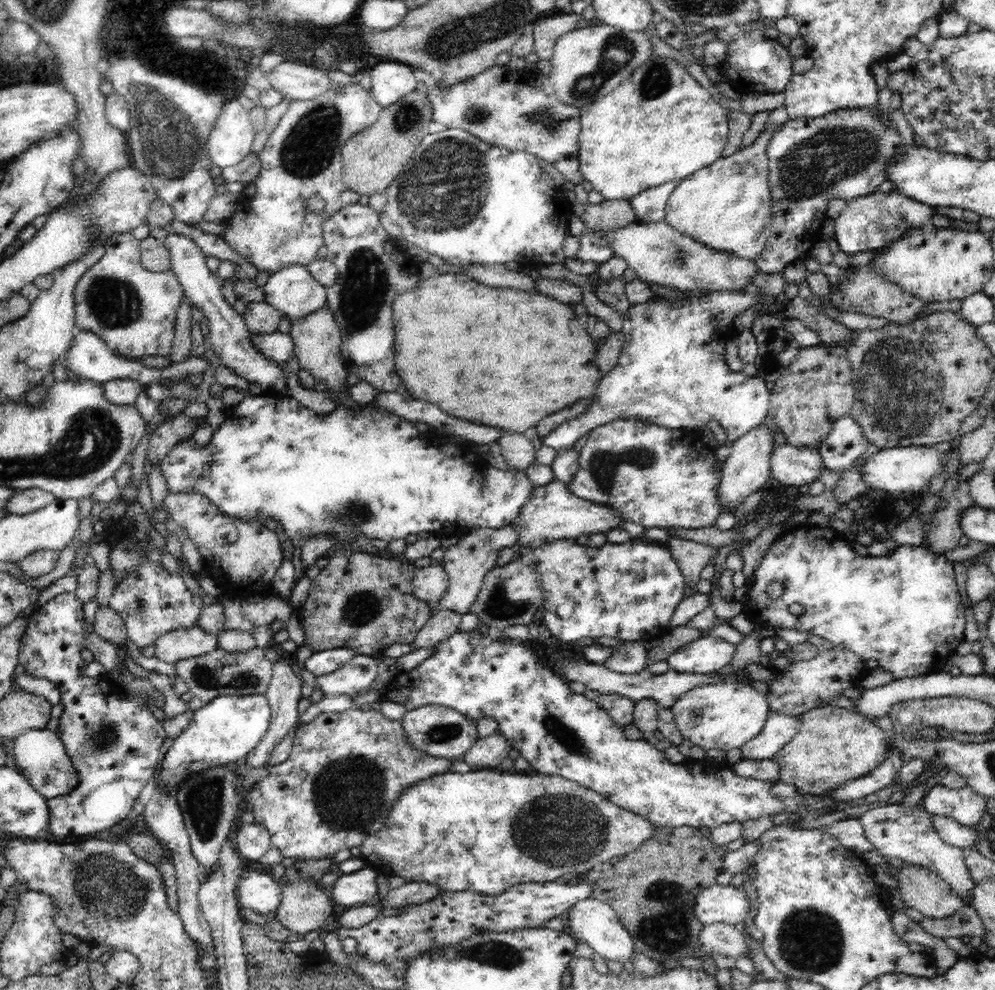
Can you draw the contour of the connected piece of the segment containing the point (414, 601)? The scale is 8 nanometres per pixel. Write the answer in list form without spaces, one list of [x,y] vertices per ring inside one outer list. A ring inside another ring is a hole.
[[[350,546],[327,556],[329,565],[311,580],[308,597],[304,604],[297,608],[304,628],[304,645],[310,645],[314,653],[348,647],[358,655],[374,658],[382,655],[384,650],[393,644],[411,645],[420,629],[432,616],[432,605],[422,602],[413,594],[411,584],[415,571],[412,563],[353,552]]]

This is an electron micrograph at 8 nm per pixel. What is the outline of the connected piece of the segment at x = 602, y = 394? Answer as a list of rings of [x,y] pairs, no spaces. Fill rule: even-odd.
[[[710,291],[704,296],[694,297],[688,302],[669,302],[666,300],[648,300],[632,305],[623,314],[621,328],[624,346],[618,364],[608,371],[594,390],[595,399],[580,416],[558,425],[548,436],[544,436],[543,445],[557,451],[572,448],[585,434],[607,422],[618,419],[645,420],[648,424],[656,424],[672,429],[701,430],[708,422],[715,420],[726,430],[729,441],[736,441],[752,428],[762,424],[768,416],[770,406],[770,390],[766,381],[757,375],[749,376],[744,371],[730,371],[725,346],[736,339],[738,332],[733,320],[750,307],[765,306],[773,303],[775,298],[762,291]]]

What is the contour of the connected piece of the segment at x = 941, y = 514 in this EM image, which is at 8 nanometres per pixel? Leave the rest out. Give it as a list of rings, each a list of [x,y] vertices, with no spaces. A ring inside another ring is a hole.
[[[962,481],[948,498],[947,504],[934,513],[927,523],[927,531],[922,544],[938,556],[958,547],[958,540],[963,536],[960,517],[964,509],[970,509],[975,502],[970,494],[968,481]]]

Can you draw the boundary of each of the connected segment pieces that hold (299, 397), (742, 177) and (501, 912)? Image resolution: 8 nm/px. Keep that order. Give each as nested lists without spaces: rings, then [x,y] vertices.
[[[293,356],[290,360],[282,364],[286,375],[287,391],[290,397],[296,399],[300,405],[310,408],[310,410],[325,415],[333,411],[338,404],[332,400],[333,395],[326,391],[316,391],[315,389],[305,389],[300,386],[298,380],[299,360]]]
[[[766,125],[751,145],[680,181],[668,198],[665,222],[710,249],[755,259],[764,250],[771,230],[773,207],[766,148],[780,126]]]
[[[529,882],[507,888],[495,897],[469,890],[440,892],[432,900],[419,905],[408,905],[397,911],[377,916],[360,929],[332,928],[344,938],[357,941],[357,954],[372,962],[394,964],[396,961],[424,954],[434,946],[452,946],[480,931],[512,931],[525,927],[544,927],[544,922],[566,914],[574,904],[586,900],[594,893],[594,883]]]

